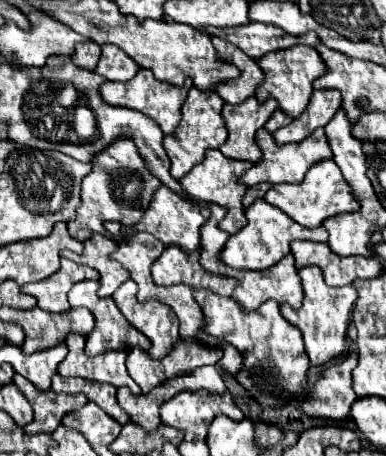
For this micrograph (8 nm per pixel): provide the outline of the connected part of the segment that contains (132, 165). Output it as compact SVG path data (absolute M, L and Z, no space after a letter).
M118 140L118 144L110 144L110 148L104 148L104 152L94 158L92 166L94 170L82 182L82 204L78 208L78 216L74 224L68 224L70 236L78 242L86 242L94 232L106 234L104 222L110 220L124 226L134 226L146 212L152 194L162 184L156 176L146 172L144 160L138 156L138 150L130 140Z

